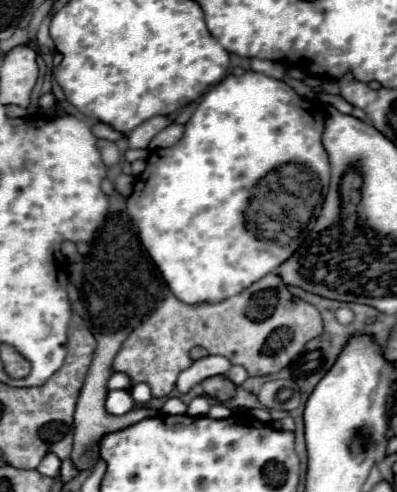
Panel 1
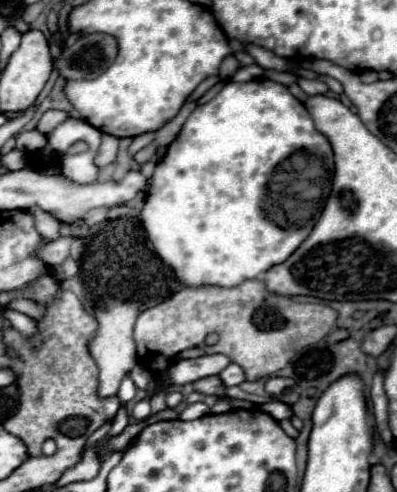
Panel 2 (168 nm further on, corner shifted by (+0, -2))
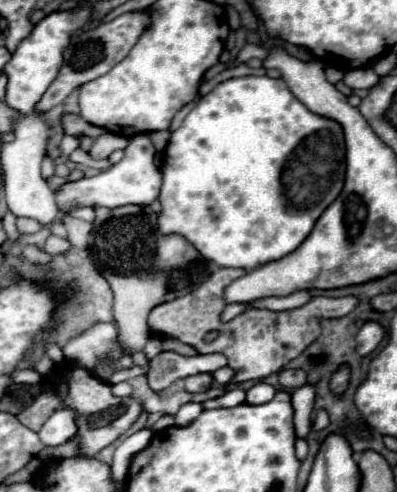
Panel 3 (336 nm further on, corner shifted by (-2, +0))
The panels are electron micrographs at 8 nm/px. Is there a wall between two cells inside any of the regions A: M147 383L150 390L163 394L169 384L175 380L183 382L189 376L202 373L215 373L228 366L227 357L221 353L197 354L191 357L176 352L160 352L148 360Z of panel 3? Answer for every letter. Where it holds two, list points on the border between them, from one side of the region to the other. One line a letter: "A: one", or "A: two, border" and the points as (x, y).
A: one

